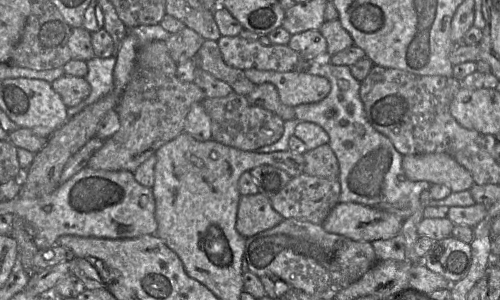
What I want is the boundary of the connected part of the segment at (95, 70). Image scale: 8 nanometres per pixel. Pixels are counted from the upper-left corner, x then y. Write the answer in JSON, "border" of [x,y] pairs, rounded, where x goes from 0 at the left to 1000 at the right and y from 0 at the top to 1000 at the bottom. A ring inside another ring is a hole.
{"border":[[[190,187],[174,203],[176,243],[170,260],[182,287],[182,310],[156,350],[134,357],[136,393],[146,390],[172,353],[192,340],[228,300],[226,240],[232,203],[232,190],[226,187],[218,193],[196,193]]]}

